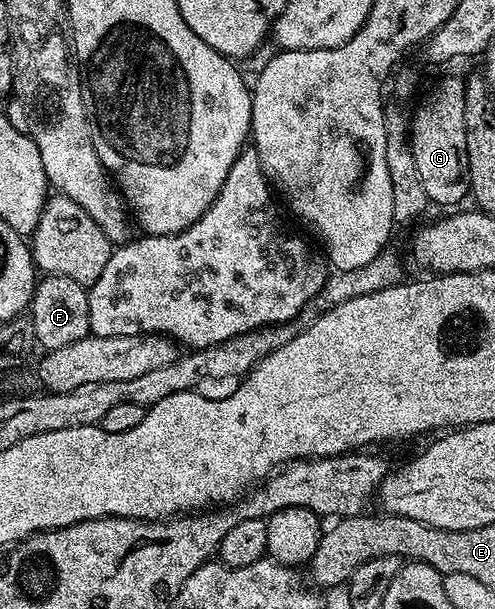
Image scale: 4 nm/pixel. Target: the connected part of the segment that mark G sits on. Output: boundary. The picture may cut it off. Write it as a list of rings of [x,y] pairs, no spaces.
[[[447,76],[423,101],[419,104],[419,109],[415,112],[415,117],[412,115],[409,120],[409,135],[411,138],[411,149],[413,150],[413,159],[417,161],[417,174],[421,174],[421,186],[425,186],[425,194],[428,201],[432,205],[435,204],[455,204],[451,206],[459,206],[463,199],[468,199],[471,183],[467,177],[467,127],[465,126],[465,90],[466,83],[462,79],[458,80],[455,76]]]

